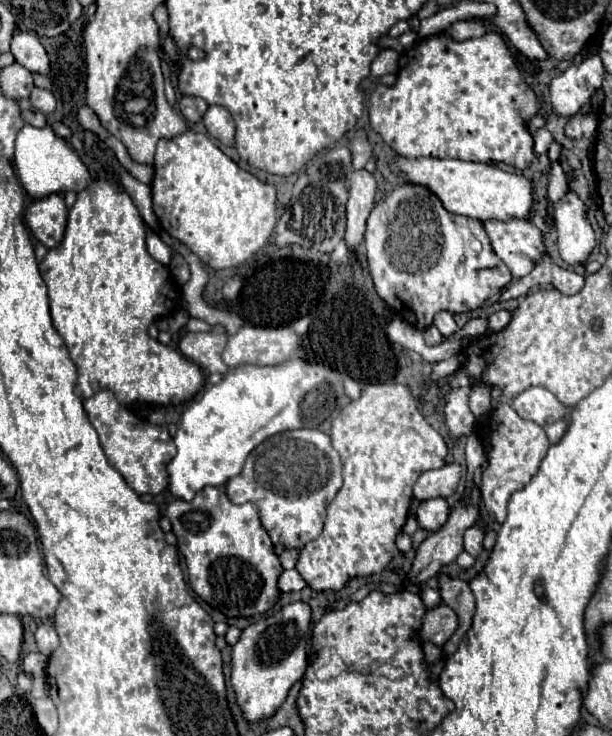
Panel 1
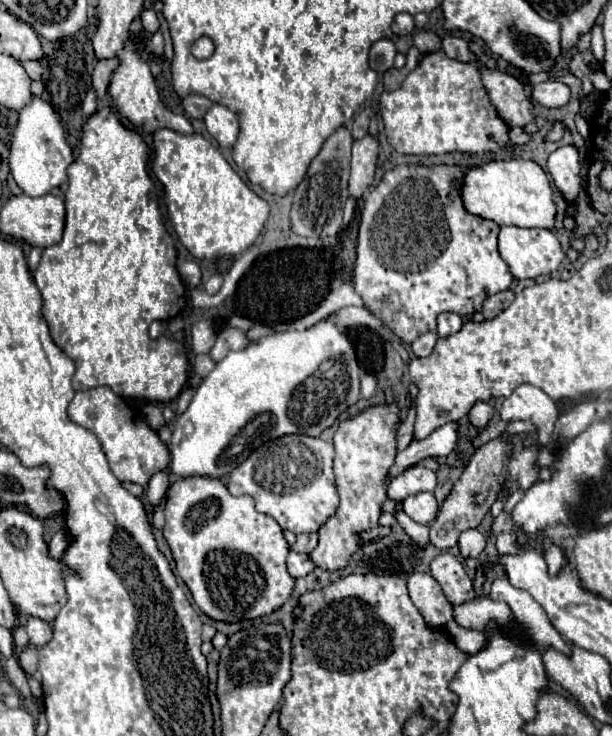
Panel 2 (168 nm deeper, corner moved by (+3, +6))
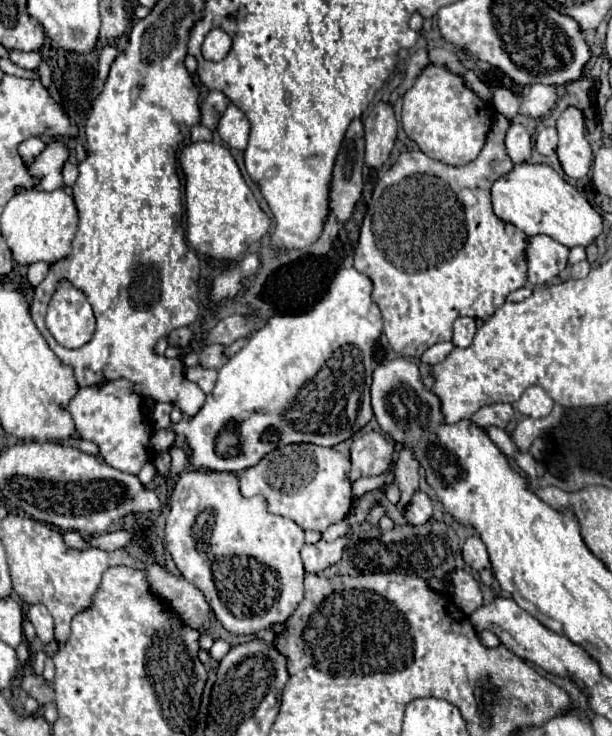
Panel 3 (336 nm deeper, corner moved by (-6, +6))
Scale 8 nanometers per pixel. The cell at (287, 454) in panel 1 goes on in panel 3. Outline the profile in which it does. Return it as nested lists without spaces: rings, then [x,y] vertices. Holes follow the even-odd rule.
[[[289,444],[289,446],[283,446],[283,448],[277,448],[277,450],[269,452],[267,456],[261,458],[259,464],[243,470],[239,474],[239,484],[241,484],[241,494],[247,496],[247,498],[255,496],[255,494],[265,496],[271,514],[291,518],[303,530],[323,532],[327,526],[343,520],[347,516],[347,512],[351,510],[353,494],[351,494],[351,484],[349,484],[349,478],[347,478],[349,468],[351,468],[349,458],[345,458],[335,448],[321,448],[321,446],[315,446],[315,444]]]

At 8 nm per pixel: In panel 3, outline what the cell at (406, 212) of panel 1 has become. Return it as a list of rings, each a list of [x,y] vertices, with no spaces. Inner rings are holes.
[[[501,114],[495,116],[495,124],[487,136],[487,142],[481,150],[481,154],[465,164],[465,166],[449,166],[449,164],[443,164],[439,160],[433,160],[429,156],[425,156],[423,152],[403,152],[397,162],[391,166],[391,170],[385,172],[383,178],[379,178],[379,182],[375,184],[375,190],[373,190],[373,198],[369,202],[369,210],[365,214],[365,220],[363,220],[363,226],[361,226],[361,236],[359,236],[359,244],[357,244],[357,250],[355,250],[355,268],[359,272],[363,272],[365,276],[371,278],[373,282],[373,300],[375,304],[379,306],[381,310],[381,316],[383,316],[383,334],[389,338],[389,344],[393,346],[395,352],[403,354],[403,356],[415,356],[419,358],[429,346],[437,344],[437,342],[445,342],[445,340],[451,340],[451,326],[455,322],[455,318],[459,316],[471,316],[471,318],[477,318],[477,320],[487,320],[493,316],[493,312],[497,308],[501,308],[505,304],[505,298],[509,292],[515,292],[517,288],[525,286],[527,282],[527,266],[525,266],[525,246],[527,246],[527,236],[515,228],[513,224],[507,224],[503,220],[499,220],[493,210],[491,210],[491,198],[489,198],[489,188],[491,184],[507,174],[511,168],[513,168],[513,162],[511,158],[507,156],[505,152],[505,132],[509,128],[509,120],[503,118]]]

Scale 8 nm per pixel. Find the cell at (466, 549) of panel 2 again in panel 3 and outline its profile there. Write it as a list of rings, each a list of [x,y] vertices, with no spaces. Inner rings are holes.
[[[473,534],[467,538],[465,546],[463,546],[463,560],[473,568],[473,570],[483,570],[489,568],[489,554],[487,548],[483,544],[483,540]]]

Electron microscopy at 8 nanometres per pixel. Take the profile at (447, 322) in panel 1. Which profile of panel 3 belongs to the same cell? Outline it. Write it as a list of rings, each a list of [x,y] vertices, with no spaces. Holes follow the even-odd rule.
[[[457,318],[453,324],[453,344],[459,348],[467,348],[475,336],[475,320],[473,318]]]

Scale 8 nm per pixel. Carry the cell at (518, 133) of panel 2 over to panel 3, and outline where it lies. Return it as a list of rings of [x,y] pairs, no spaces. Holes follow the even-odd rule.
[[[511,124],[509,126],[507,136],[505,136],[505,146],[507,146],[509,158],[515,164],[525,162],[531,156],[531,136],[521,124]]]

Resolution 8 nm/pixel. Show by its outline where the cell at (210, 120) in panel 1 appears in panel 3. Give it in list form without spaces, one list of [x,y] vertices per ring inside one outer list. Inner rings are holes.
[[[229,104],[227,110],[223,112],[223,116],[219,118],[217,132],[219,132],[221,140],[225,144],[229,144],[231,148],[245,150],[247,138],[249,138],[249,120],[235,104]]]

